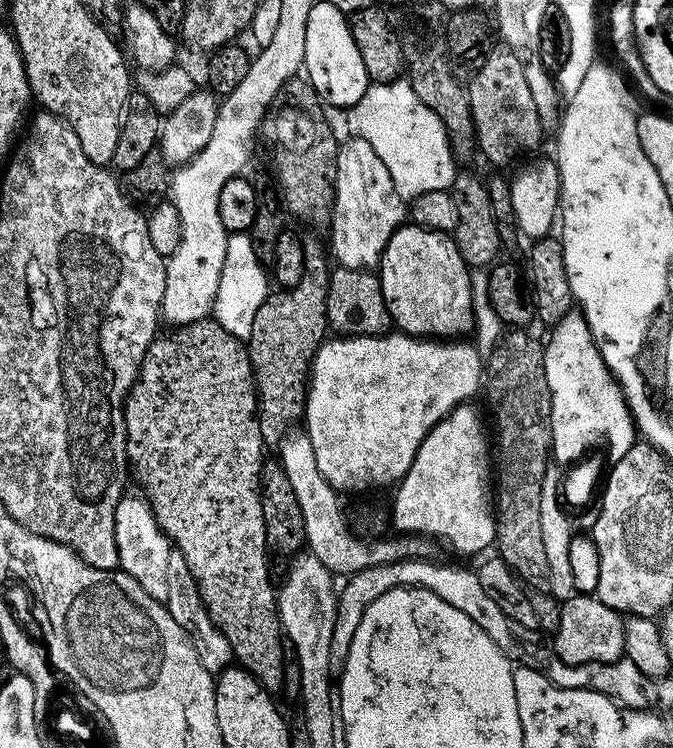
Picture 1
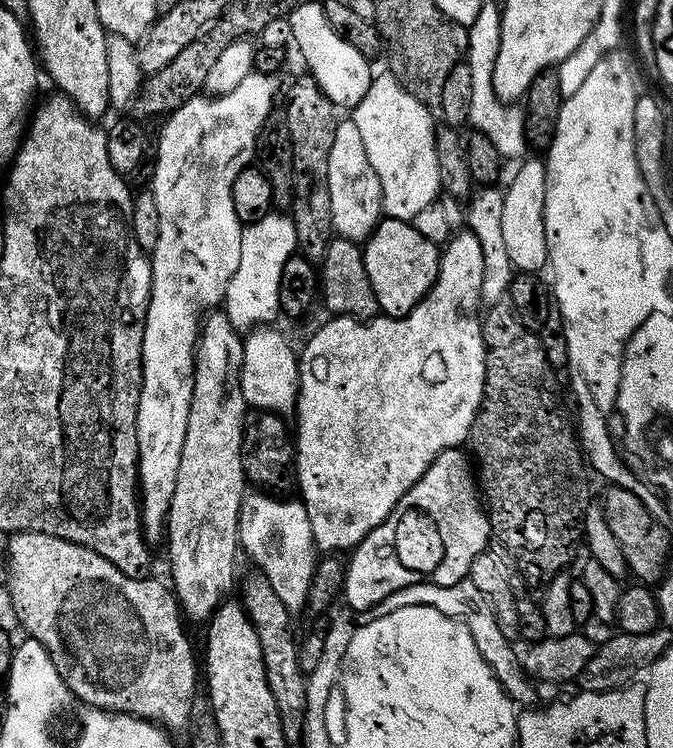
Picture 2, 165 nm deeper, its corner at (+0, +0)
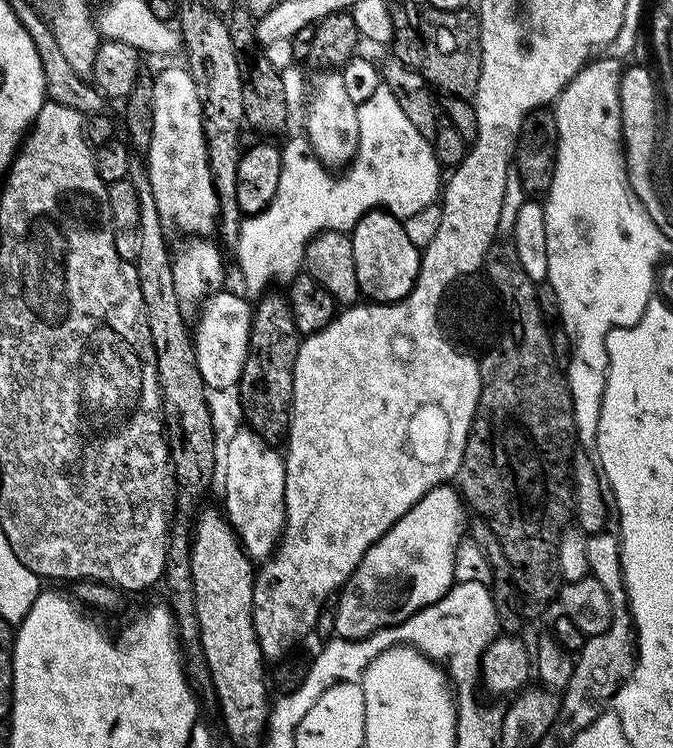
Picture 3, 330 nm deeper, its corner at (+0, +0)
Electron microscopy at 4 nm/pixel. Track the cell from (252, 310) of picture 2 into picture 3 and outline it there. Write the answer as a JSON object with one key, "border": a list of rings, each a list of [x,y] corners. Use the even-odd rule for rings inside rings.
{"border":[[[382,86],[374,90],[374,94],[370,94],[370,98],[366,98],[366,102],[357,107],[356,113],[360,141],[356,157],[347,170],[339,174],[329,171],[312,151],[307,135],[300,134],[288,145],[283,145],[282,178],[278,178],[278,194],[274,194],[274,202],[270,202],[270,206],[266,206],[266,210],[258,215],[241,219],[240,234],[234,245],[236,264],[240,267],[240,276],[245,286],[255,294],[267,293],[275,285],[272,284],[275,280],[290,282],[295,276],[301,275],[304,248],[319,232],[338,230],[351,233],[358,221],[370,211],[383,210],[391,216],[403,218],[418,214],[418,210],[426,210],[426,206],[437,203],[442,192],[442,168],[436,162],[433,145],[422,134],[418,134],[390,89]]]}

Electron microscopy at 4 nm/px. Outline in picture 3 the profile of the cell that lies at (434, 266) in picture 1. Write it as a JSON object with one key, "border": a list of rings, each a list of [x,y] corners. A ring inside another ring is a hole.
{"border":[[[383,210],[368,212],[351,230],[354,246],[354,271],[358,273],[361,297],[378,304],[405,300],[416,284],[420,269],[421,249],[410,242],[403,223]]]}

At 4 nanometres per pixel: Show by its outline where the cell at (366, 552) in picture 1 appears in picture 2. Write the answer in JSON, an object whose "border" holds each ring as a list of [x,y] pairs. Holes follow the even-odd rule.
{"border":[[[257,326],[251,329],[251,331],[249,331],[247,335],[243,337],[244,357],[242,358],[242,366],[240,367],[240,389],[242,390],[242,394],[244,395],[245,405],[251,406],[256,410],[263,410],[265,412],[278,412],[281,414],[288,414],[291,413],[293,409],[295,409],[298,403],[298,393],[300,391],[300,361],[298,359],[297,349],[292,349],[291,342],[288,341],[287,338],[284,337],[278,329],[272,327],[276,326]]]}

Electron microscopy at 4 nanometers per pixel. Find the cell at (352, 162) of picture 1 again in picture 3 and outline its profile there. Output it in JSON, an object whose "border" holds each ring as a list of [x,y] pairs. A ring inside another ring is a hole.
{"border":[[[320,70],[312,80],[312,88],[312,101],[308,104],[308,129],[306,129],[308,143],[311,144],[312,151],[320,159],[321,164],[332,170],[343,169],[351,165],[358,150],[360,141],[360,127],[356,113],[358,106],[350,102],[343,71]]]}

